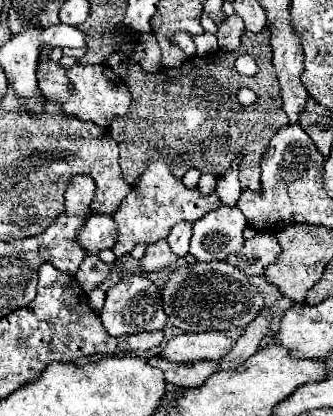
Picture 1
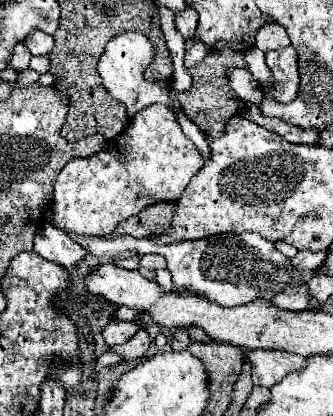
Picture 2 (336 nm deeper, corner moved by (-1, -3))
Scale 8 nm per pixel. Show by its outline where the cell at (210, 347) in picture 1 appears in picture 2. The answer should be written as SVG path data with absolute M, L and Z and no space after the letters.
M243 351L245 359L253 365L253 383L257 387L271 389L287 373L305 369L307 359L299 355L287 355L285 351Z

